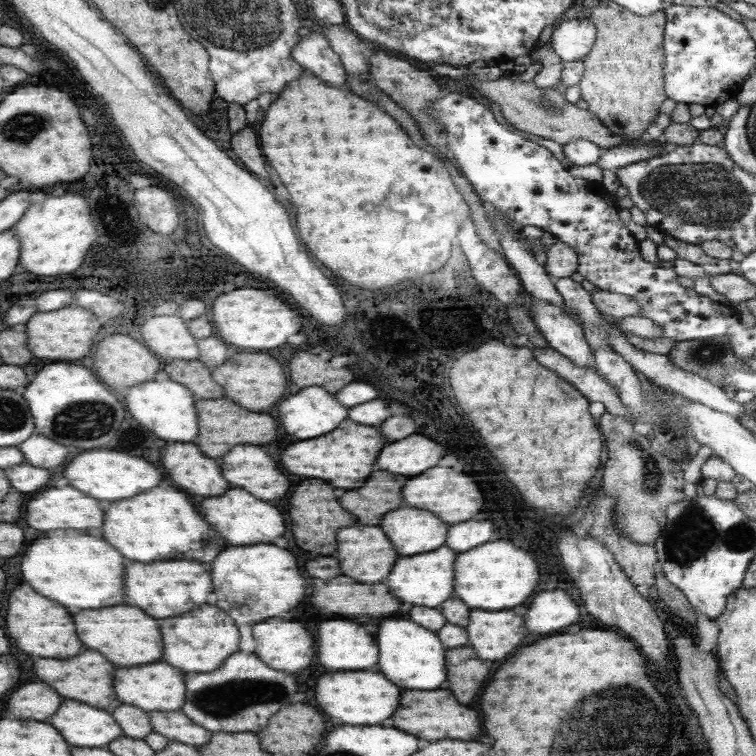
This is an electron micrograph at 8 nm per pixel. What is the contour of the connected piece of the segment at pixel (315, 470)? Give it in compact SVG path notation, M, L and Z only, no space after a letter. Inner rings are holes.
M348 418L344 421L344 426L339 426L336 434L328 434L328 438L312 438L308 442L290 444L282 452L280 462L284 462L284 468L290 474L320 478L320 480L332 482L332 486L336 488L360 488L370 476L370 472L374 470L376 456L384 448L384 444L386 444L386 438L378 428L364 426Z

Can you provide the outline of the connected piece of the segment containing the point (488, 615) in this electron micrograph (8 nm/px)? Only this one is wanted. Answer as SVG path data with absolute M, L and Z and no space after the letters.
M471 609L470 624L466 626L468 630L468 638L470 638L468 646L472 646L474 650L480 650L480 658L484 660L502 660L506 656L510 656L526 638L526 628L524 628L524 616L512 612L512 610L500 610L500 612L490 612L490 610Z

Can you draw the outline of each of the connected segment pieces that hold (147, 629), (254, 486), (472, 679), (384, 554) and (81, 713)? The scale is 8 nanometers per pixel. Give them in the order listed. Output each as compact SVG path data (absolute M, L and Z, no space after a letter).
M114 606L108 610L88 610L76 614L76 622L80 622L80 638L88 642L88 648L100 650L100 654L108 654L116 666L138 666L162 661L162 636L158 646L159 619L144 614L136 606Z
M238 445L222 462L224 470L228 470L228 482L252 490L252 494L260 494L260 498L276 500L290 492L292 484L288 476L260 446Z
M452 648L446 657L452 662L452 666L448 666L448 670L452 670L452 682L448 682L448 688L460 698L460 702L470 704L486 684L494 662L476 658L472 648Z
M356 523L354 526L346 526L341 528L337 532L337 543L339 544L339 550L337 550L336 558L340 560L340 568L342 574L350 576L350 578L356 578L356 582L368 582L368 584L378 584L378 582L384 582L398 558L399 552L393 542L390 542L390 537L385 533L385 530L376 526L362 526Z
M74 700L64 702L64 710L52 718L52 726L60 726L68 734L70 746L106 748L124 735L111 712Z

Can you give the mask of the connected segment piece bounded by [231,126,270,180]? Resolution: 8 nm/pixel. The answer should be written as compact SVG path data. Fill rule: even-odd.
M245 126L242 130L232 134L231 146L249 171L252 170L254 174L260 174L262 178L270 180L268 170L266 170L268 164L266 164L262 152L260 152L258 136L256 136L252 126Z

